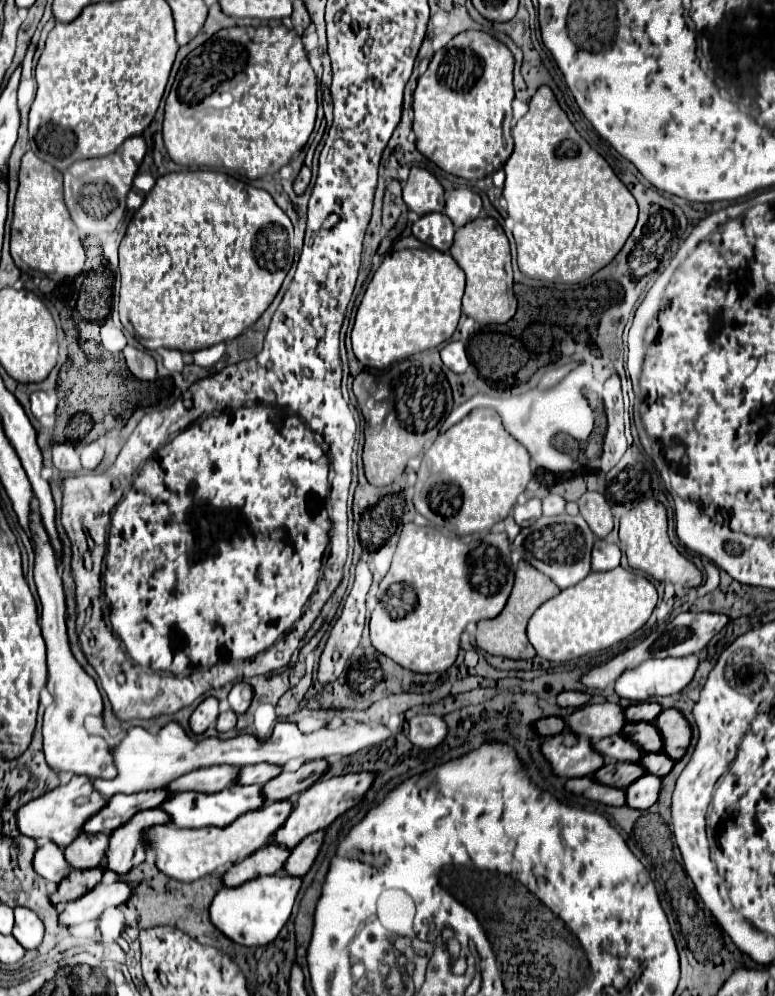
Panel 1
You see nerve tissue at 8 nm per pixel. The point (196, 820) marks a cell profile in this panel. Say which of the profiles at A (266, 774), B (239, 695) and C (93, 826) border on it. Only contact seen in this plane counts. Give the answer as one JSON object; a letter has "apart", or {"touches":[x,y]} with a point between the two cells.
{"A":{"touches":[250,784]},"B":"apart","C":{"touches":[165,800]}}

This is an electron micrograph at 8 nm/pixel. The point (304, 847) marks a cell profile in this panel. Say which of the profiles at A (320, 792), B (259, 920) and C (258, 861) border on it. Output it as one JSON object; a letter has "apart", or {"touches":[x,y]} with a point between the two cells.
{"A":{"touches":[305,836]},"B":{"touches":[292,875]},"C":{"touches":[285,860]}}

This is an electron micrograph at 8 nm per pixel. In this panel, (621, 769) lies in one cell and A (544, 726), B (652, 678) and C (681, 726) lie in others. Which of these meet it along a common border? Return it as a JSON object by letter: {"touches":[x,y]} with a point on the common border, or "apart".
{"A":"apart","B":"apart","C":"apart"}

